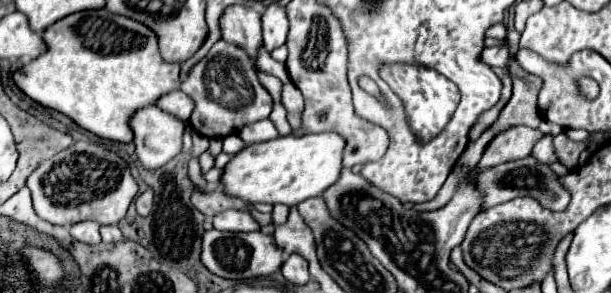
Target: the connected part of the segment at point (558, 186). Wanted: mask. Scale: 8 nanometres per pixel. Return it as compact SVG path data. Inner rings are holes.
M532 155L524 157L524 159L516 159L516 161L508 161L484 171L476 171L472 169L466 179L474 181L482 191L484 191L484 209L494 207L498 203L506 203L514 197L532 197L536 199L544 209L550 211L564 211L570 203L570 193L568 189L558 181L558 175L544 163L536 161Z

